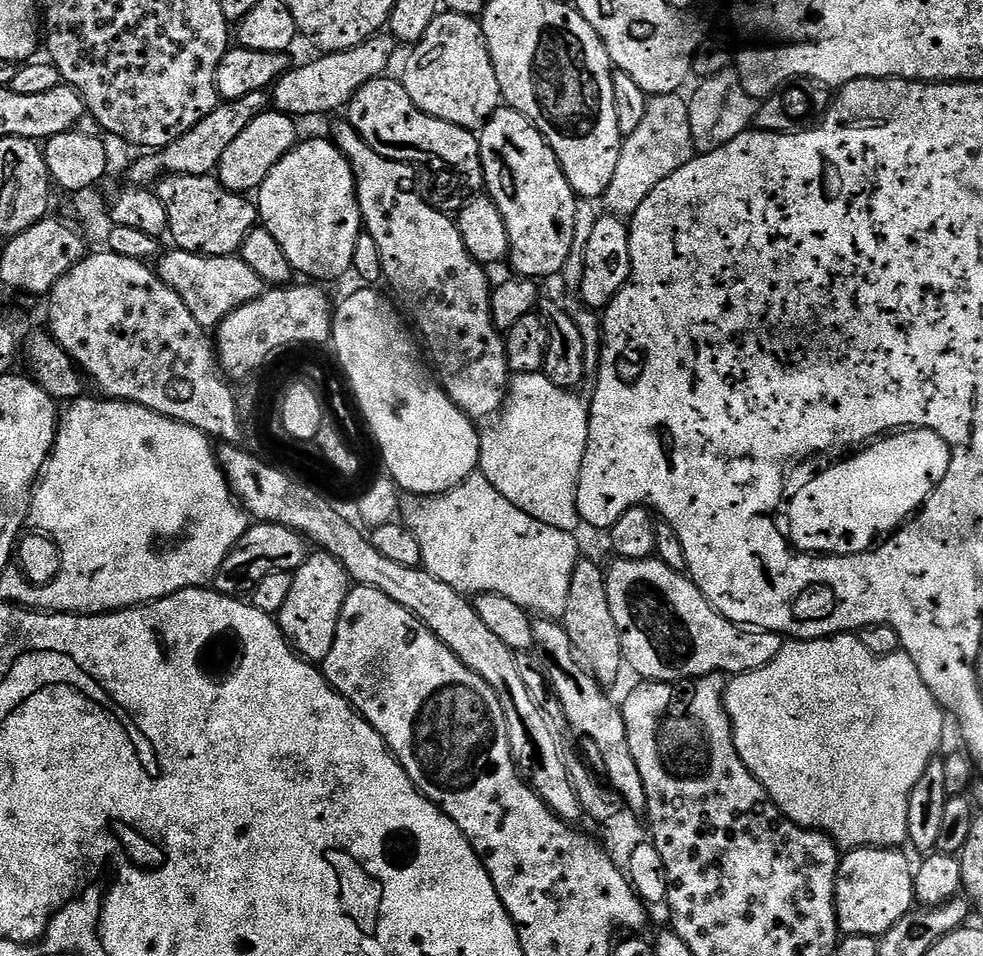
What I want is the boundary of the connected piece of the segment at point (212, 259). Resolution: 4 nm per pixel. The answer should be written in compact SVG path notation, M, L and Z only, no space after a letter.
M173 247L164 257L159 257L160 265L155 265L155 272L190 306L190 314L198 318L198 322L206 330L215 329L234 310L254 302L266 290L265 282L254 274L254 269L246 266L240 255L235 256L199 256L193 252L183 252Z

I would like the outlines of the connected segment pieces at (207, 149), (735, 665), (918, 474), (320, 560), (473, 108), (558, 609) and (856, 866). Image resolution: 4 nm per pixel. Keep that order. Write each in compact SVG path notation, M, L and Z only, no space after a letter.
M267 91L246 94L246 98L237 100L226 100L216 105L215 110L206 114L194 130L186 130L182 138L170 142L170 146L159 150L140 154L140 157L132 164L128 176L133 185L152 186L165 174L170 176L210 176L219 169L222 162L222 154L234 143L234 138L254 122L254 118L261 116L263 112L269 111L270 96Z
M658 558L617 559L615 563L606 572L610 614L614 614L614 626L618 626L623 663L627 667L629 664L645 681L680 682L685 678L703 678L713 674L753 672L771 662L784 644L785 637L778 632L731 624L721 612L713 608L702 590L698 590L696 583L684 572L670 570L670 566Z
M928 428L899 432L898 436L879 439L873 448L805 482L808 504L789 506L786 527L791 543L799 551L825 556L867 552L885 534L901 527L946 478L952 449L939 434Z
M313 551L298 570L292 573L292 585L282 610L278 613L278 623L284 632L284 639L303 659L309 662L323 662L334 646L334 634L338 634L338 618L350 591L348 572L329 552Z
M441 11L430 22L430 30L411 49L408 61L404 64L402 83L406 94L426 114L439 120L450 122L454 126L462 126L469 130L479 130L501 107L502 97L498 86L498 74L494 74L494 62L490 58L490 50L486 46L484 31L480 29L480 20L471 16L463 16L457 12Z
M478 470L472 472L458 487L440 496L405 495L402 502L402 522L418 538L422 550L421 565L434 578L439 578L454 590L467 596L498 593L510 598L525 611L545 619L561 619L569 602L570 578L581 559L573 533L546 526L532 519L512 502L506 501Z
M895 848L845 851L836 871L836 926L844 936L881 938L917 903L914 868Z

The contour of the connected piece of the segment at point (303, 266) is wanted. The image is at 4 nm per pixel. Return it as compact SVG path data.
M331 139L297 143L266 174L259 196L259 223L278 238L282 254L301 277L324 282L320 280L336 280L352 272L354 246L362 231L356 179L350 162Z

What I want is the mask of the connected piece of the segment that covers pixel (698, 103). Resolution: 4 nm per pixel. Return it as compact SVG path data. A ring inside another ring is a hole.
M732 68L701 81L698 86L688 100L692 144L697 153L710 153L747 131L755 123L760 106L742 86L739 73Z

